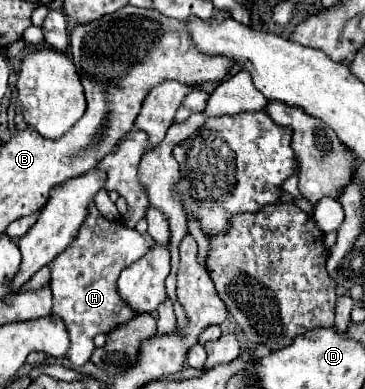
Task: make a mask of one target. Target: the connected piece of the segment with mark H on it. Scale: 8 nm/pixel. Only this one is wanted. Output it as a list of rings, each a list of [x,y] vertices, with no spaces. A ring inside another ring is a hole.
[[[90,203],[88,215],[70,247],[52,263],[48,263],[52,269],[52,313],[58,315],[66,325],[70,347],[65,357],[68,357],[74,367],[82,367],[90,359],[90,353],[94,351],[92,339],[96,333],[110,333],[110,329],[134,317],[134,313],[130,313],[130,307],[118,299],[116,281],[122,269],[144,257],[152,245],[154,239],[148,233],[140,235],[136,229],[126,229],[126,225],[120,221],[104,219],[98,213],[96,205]]]

